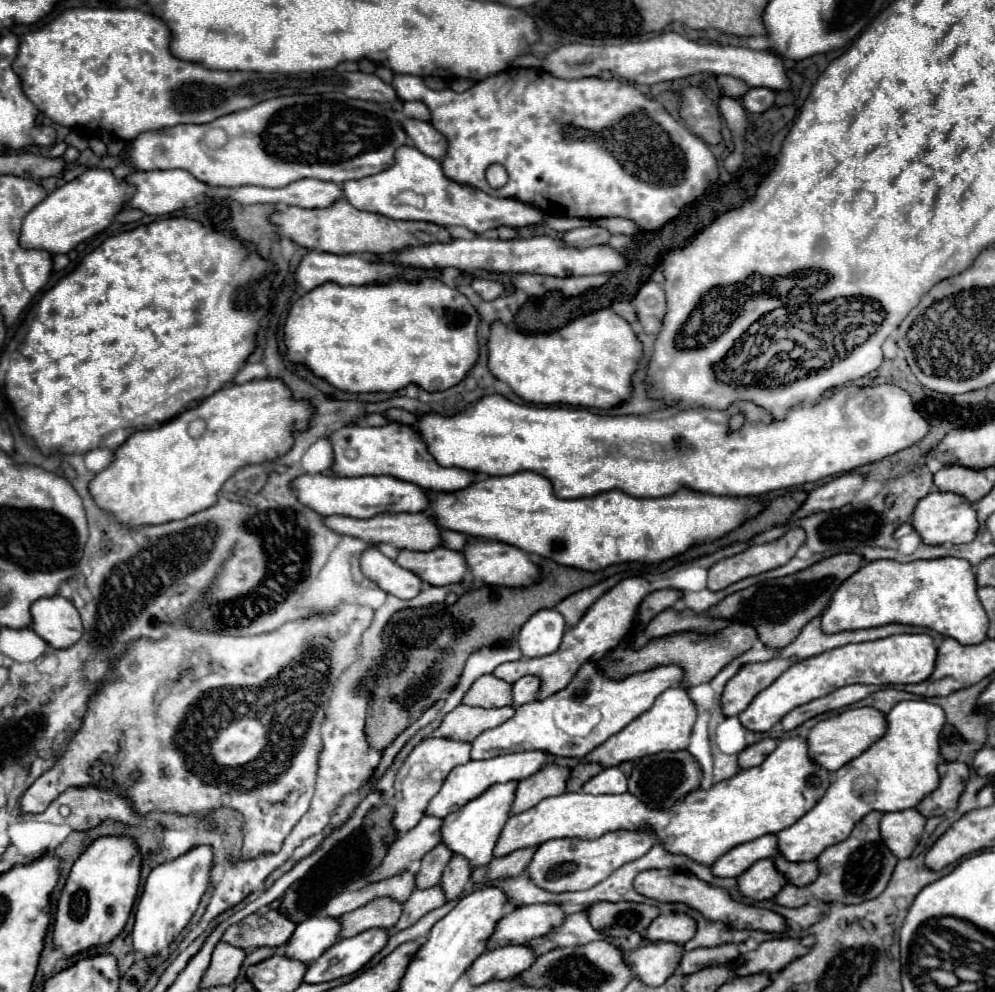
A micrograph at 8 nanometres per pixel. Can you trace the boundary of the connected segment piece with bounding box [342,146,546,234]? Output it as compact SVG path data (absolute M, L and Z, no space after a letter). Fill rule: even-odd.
M400 146L394 152L394 164L388 170L382 170L374 176L360 178L360 180L346 180L342 184L342 192L344 192L344 198L358 210L376 212L392 220L424 220L424 222L434 222L440 226L464 226L476 234L482 234L498 226L510 226L510 228L530 226L546 218L544 212L520 200L494 198L482 190L448 180L442 172L440 162L422 154L414 146ZM400 192L418 194L422 198L422 204L420 206L400 204Z

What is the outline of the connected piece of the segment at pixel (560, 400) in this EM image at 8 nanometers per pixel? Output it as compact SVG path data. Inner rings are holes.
M610 308L578 316L552 334L526 336L502 320L490 324L488 368L530 404L568 404L606 410L626 402L632 394L630 378L636 372L640 356L642 344L634 330Z

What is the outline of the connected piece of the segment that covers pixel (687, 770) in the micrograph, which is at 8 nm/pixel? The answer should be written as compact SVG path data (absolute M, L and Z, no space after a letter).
M688 750L658 752L652 756L644 756L634 764L634 770L628 778L628 792L640 798L652 810L666 810L676 800L682 800L686 794L698 790L700 780L702 780L702 768Z

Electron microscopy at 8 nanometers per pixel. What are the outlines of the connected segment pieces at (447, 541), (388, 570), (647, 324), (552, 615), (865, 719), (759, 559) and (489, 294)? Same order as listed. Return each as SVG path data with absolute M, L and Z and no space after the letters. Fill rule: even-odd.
M442 530L440 540L450 550L462 550L466 544L466 536L462 536L460 532L452 532L452 530Z
M370 546L362 552L360 568L384 592L394 594L398 598L414 598L426 586L416 574L398 566L394 560L384 556L376 546Z
M646 282L634 296L636 316L646 334L658 334L662 326L662 318L666 312L666 296L664 288L656 282Z
M554 608L536 612L520 630L518 644L524 658L536 658L546 656L558 650L562 636L564 636L566 624L562 614L558 614Z
M850 708L838 716L832 716L828 720L818 722L810 734L808 734L808 742L810 742L810 758L818 764L822 764L828 770L838 770L842 768L846 762L858 758L862 752L866 752L876 740L880 740L886 734L888 722L886 722L886 714L882 714L880 710L874 708Z
M792 528L776 542L750 546L736 556L716 562L708 570L708 588L724 590L726 586L730 586L742 578L756 576L756 574L768 572L772 568L778 568L778 566L786 564L790 558L794 558L796 550L804 544L804 540L806 540L806 532L802 528Z
M476 278L472 282L472 288L480 294L482 300L494 300L504 292L504 284L498 280L486 280L486 278Z

